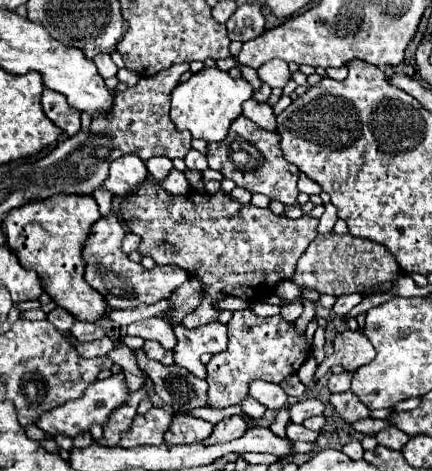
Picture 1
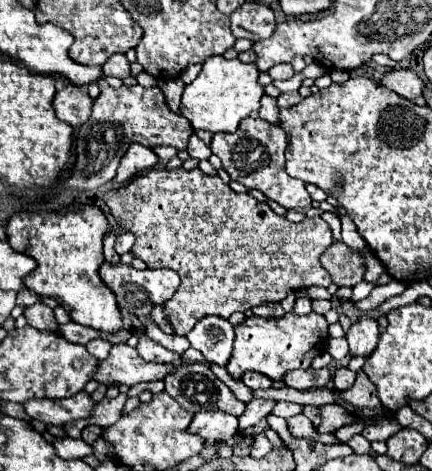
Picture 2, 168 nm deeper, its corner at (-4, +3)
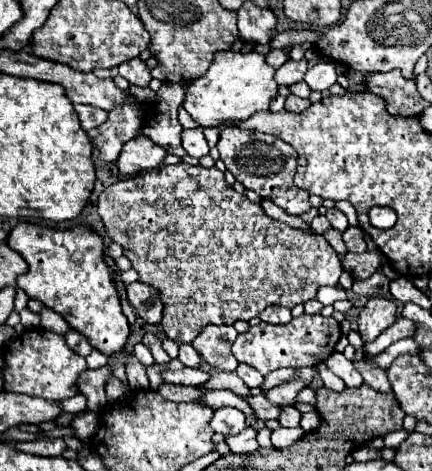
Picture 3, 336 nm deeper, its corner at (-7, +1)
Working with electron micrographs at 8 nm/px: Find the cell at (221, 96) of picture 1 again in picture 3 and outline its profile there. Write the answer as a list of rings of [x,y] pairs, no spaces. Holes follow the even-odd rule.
[[[224,50],[214,56],[208,72],[194,82],[190,82],[184,110],[200,126],[220,126],[228,122],[248,120],[260,110],[268,110],[270,102],[278,96],[278,84],[274,80],[274,68],[266,64],[264,56],[258,52],[232,52]]]

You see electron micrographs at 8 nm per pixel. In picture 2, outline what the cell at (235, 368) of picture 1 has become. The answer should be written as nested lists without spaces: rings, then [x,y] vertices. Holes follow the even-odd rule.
[[[287,312],[281,318],[251,316],[235,326],[233,354],[225,368],[233,380],[241,380],[245,372],[261,372],[271,380],[281,380],[285,372],[311,366],[311,360],[325,348],[325,342],[329,338],[327,326],[327,320],[315,312],[307,316]]]

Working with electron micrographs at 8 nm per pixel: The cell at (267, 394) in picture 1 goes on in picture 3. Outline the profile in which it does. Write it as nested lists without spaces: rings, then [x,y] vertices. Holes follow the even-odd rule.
[[[240,364],[240,366],[236,368],[236,374],[244,380],[244,384],[246,384],[248,388],[258,388],[258,386],[262,384],[262,380],[264,380],[264,376],[262,376],[256,368],[246,366],[246,364]]]

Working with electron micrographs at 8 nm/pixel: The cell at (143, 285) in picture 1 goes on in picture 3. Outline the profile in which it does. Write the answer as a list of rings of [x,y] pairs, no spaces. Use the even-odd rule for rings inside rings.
[[[134,282],[126,286],[126,294],[136,314],[148,324],[158,324],[162,320],[162,300],[160,294],[142,282]]]

